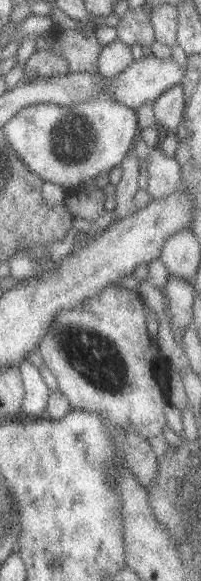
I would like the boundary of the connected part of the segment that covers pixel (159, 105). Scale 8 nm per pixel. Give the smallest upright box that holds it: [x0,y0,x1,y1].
[150,83,184,133]

